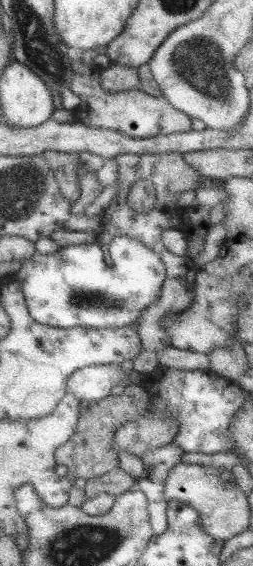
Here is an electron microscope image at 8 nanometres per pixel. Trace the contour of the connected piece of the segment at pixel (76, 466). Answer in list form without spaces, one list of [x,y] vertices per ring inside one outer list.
[[[125,385],[122,394],[107,395],[101,400],[91,402],[86,409],[79,411],[79,418],[75,432],[69,440],[57,447],[54,452],[54,461],[67,468],[66,472],[76,478],[85,480],[101,476],[117,468],[118,453],[113,444],[113,435],[120,426],[132,422],[139,415],[146,414],[150,396],[144,386]]]

